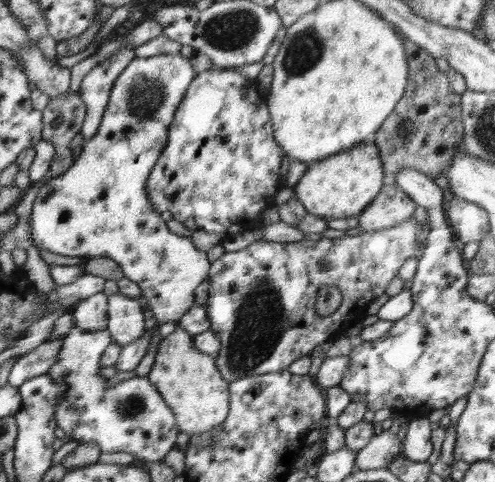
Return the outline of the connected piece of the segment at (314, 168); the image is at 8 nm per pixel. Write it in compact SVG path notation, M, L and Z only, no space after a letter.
M374 141L354 146L352 150L334 154L322 161L311 163L304 176L295 184L296 198L312 215L325 220L358 216L381 192L384 160Z

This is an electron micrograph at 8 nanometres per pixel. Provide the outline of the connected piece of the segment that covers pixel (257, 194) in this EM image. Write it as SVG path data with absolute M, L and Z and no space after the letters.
M214 68L209 70L204 70L198 73L198 78L194 79L194 82L190 83L190 86L187 88L187 91L184 93L184 98L182 102L178 105L176 110L176 115L174 116L173 124L170 126L169 130L169 140L166 143L166 150L162 152L162 158L158 158L158 166L154 166L154 178L150 178L150 202L154 202L154 206L158 206L158 212L164 212L168 210L168 212L172 213L173 219L178 220L178 222L182 222L186 228L190 229L190 232L196 232L196 230L204 230L204 232L215 232L219 234L222 238L222 241L225 241L229 237L236 236L236 234L255 234L259 227L262 225L261 214L269 208L274 203L274 198L276 193L279 191L278 186L278 174L280 174L280 166L282 166L282 150L280 150L280 146L275 141L275 138L272 138L272 124L270 124L270 118L268 118L268 108L266 108L266 104L264 104L264 100L260 98L260 94L258 94L258 90L256 90L256 86L254 86L254 80L250 80L250 78L246 78L240 71L237 71L234 68L224 69L224 68Z

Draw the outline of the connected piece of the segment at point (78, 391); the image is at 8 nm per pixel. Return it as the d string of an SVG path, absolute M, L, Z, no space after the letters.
M73 326L70 331L62 337L63 347L58 355L56 364L47 372L50 378L58 383L67 386L62 401L55 408L55 419L59 422L65 436L70 436L80 443L97 442L101 453L125 452L135 455L141 460L142 465L152 462L160 462L166 458L166 454L174 449L176 436L178 436L178 426L176 415L172 407L162 398L161 391L146 377L132 377L117 383L114 387L106 387L107 380L98 375L101 366L101 358L105 350L113 342L112 335L108 329L98 330L98 332L82 332L77 326Z

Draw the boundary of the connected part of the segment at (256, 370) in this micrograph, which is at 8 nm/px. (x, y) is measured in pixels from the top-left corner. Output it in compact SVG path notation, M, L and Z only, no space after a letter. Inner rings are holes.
M411 216L409 220L406 220L398 226L393 226L392 228L382 229L379 231L370 231L369 233L363 232L356 236L344 235L344 237L339 237L336 239L328 239L322 237L318 241L313 241L310 239L304 239L302 242L268 242L264 240L258 240L254 243L248 245L248 247L234 252L225 252L225 254L218 258L215 262L211 263L209 268L209 298L207 300L207 310L209 315L209 321L211 322L210 330L220 339L221 347L219 350L219 355L215 358L217 359L218 370L228 382L232 382L237 378L244 378L249 376L258 376L259 374L266 373L277 373L282 369L288 369L294 361L302 358L302 354L306 356L314 346L318 344L323 344L326 340L330 340L334 336L336 330L346 330L352 326L355 322L358 322L365 316L365 310L368 305L379 296L385 293L386 286L390 284L392 278L398 276L398 270L402 267L404 262L408 258L420 258L422 256L422 251L424 250L427 234L430 232L429 222L427 219L420 223L416 223L414 216ZM324 284L332 284L340 290L342 294L342 301L338 309L327 316L318 316L314 306L316 306L316 294L320 290L320 286Z

